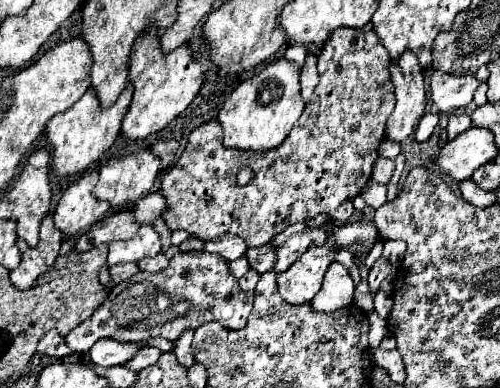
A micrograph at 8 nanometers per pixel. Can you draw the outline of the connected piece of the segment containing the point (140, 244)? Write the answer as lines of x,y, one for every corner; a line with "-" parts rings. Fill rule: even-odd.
152,224
140,226
136,236
122,242
112,242
108,252
108,264
124,264
124,262
138,262
144,256
156,256
160,252
160,234
154,230

